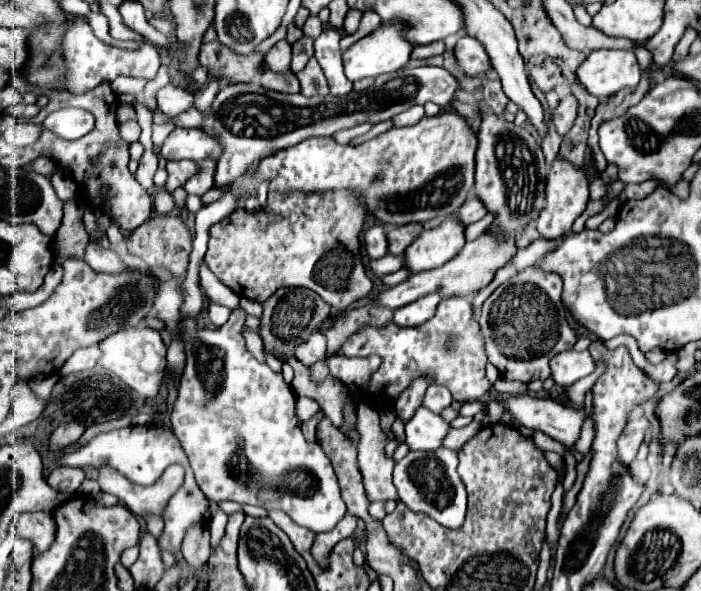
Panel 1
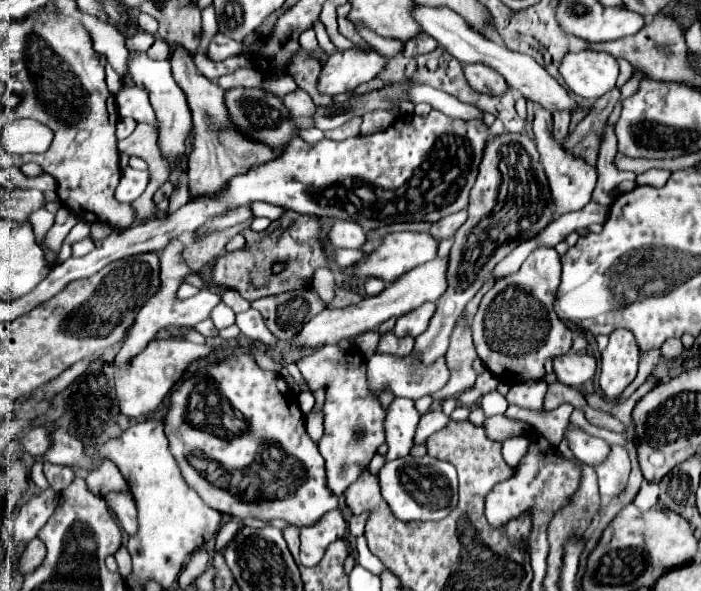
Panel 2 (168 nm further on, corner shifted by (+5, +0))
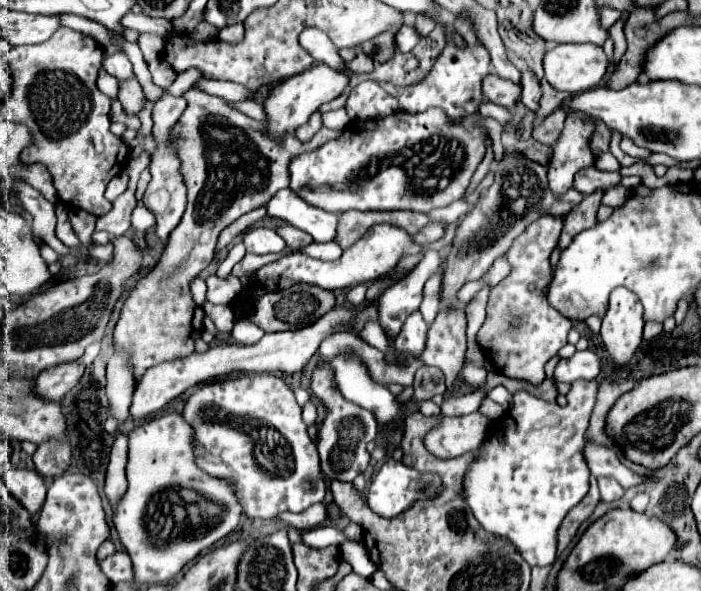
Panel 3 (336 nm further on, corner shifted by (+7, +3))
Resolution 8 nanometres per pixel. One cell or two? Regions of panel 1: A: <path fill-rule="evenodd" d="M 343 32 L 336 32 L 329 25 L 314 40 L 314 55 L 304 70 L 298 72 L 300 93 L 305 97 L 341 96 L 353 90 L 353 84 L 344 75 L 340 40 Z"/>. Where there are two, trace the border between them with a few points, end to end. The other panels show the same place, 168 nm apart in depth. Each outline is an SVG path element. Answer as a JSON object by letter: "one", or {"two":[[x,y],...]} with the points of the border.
{"A":{"two":[[313,58],[323,71],[330,93]]}}

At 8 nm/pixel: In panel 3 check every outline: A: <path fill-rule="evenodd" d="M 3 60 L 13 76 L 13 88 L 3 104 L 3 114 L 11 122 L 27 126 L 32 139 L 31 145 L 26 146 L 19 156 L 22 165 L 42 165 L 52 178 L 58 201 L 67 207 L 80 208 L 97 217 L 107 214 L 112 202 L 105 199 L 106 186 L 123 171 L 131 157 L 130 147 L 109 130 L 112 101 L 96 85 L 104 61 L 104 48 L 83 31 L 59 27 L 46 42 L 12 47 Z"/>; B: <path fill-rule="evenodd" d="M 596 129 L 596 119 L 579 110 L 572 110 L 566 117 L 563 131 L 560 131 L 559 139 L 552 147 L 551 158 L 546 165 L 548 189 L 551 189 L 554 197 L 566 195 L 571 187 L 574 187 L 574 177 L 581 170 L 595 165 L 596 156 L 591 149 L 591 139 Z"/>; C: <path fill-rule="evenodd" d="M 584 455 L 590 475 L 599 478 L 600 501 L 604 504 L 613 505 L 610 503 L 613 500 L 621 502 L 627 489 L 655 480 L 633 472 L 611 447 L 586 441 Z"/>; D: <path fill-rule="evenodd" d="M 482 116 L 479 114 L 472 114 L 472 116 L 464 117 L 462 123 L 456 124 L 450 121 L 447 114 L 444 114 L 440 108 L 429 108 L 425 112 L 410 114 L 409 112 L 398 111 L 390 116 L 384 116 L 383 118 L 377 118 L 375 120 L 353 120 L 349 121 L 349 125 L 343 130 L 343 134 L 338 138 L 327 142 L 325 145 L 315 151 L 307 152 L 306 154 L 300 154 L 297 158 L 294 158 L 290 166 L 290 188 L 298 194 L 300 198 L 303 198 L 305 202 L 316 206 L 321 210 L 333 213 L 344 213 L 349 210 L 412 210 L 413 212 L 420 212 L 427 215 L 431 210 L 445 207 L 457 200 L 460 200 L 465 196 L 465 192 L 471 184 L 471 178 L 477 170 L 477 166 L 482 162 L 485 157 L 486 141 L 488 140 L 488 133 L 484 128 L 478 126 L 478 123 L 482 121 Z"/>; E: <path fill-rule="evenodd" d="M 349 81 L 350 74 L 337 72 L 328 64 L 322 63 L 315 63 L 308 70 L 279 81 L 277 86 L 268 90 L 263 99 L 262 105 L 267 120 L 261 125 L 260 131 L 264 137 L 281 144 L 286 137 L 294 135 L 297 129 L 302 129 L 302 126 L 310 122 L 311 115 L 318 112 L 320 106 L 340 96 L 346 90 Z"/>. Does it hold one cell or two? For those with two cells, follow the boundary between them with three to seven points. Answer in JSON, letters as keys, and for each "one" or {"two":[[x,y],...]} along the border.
{"A":"one","B":"one","C":{"two":[[599,478],[609,476],[625,491]]},"D":"one","E":"one"}

